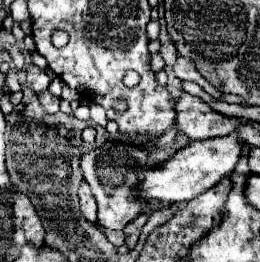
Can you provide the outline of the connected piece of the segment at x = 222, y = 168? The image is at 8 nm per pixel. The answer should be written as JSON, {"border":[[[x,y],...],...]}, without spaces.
{"border":[[[236,132],[224,138],[210,138],[210,140],[198,140],[190,142],[184,148],[180,148],[174,156],[168,160],[150,166],[144,176],[140,178],[140,196],[144,196],[144,204],[158,202],[162,206],[178,206],[186,204],[192,198],[200,196],[202,192],[216,186],[224,176],[228,176],[234,166],[238,164],[242,156],[242,142]]]}

